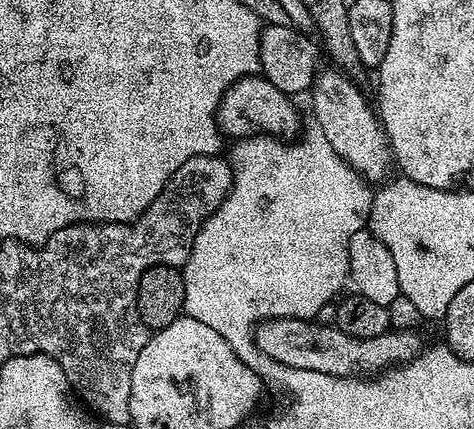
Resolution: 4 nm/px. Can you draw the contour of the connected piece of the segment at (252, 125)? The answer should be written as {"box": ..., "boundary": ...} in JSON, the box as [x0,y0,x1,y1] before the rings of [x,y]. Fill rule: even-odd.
{"box":[218,74,298,140],"boundary":[[[261,74],[245,75],[243,79],[237,79],[224,93],[224,97],[218,106],[218,130],[223,136],[231,140],[250,139],[254,135],[272,135],[275,137],[294,137],[298,131],[298,111],[294,108],[295,100],[285,95],[280,89],[269,83]]]}

